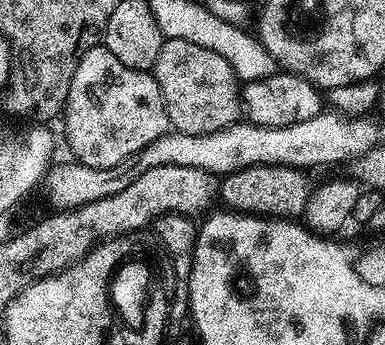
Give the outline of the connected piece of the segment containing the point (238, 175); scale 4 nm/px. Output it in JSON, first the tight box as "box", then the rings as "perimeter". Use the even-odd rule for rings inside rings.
{"box":[219,166,314,220],"perimeter":[[[252,166],[224,175],[219,182],[219,198],[233,212],[248,212],[270,218],[297,220],[308,211],[314,183],[304,169],[296,166]]]}

